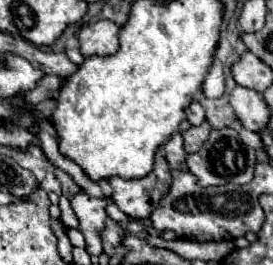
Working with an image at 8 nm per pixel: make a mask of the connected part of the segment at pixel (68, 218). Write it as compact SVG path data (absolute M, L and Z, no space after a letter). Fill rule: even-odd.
M62 195L58 205L60 205L60 219L62 219L62 223L64 223L66 227L74 227L74 229L78 229L78 227L80 227L80 221L78 221L78 217L76 217L76 213L74 213L70 201Z

